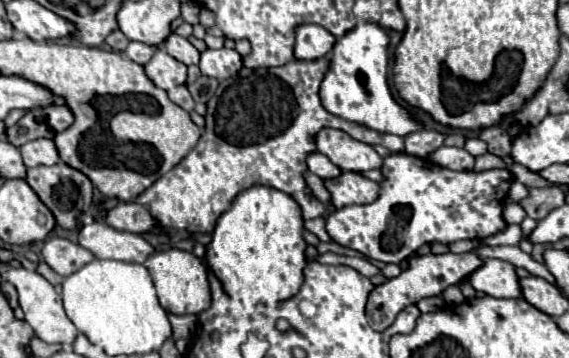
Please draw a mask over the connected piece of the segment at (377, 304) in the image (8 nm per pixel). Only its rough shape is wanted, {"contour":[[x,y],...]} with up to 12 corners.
{"contour":[[475,252],[411,256],[409,268],[371,290],[377,332],[421,298],[467,280]]}

